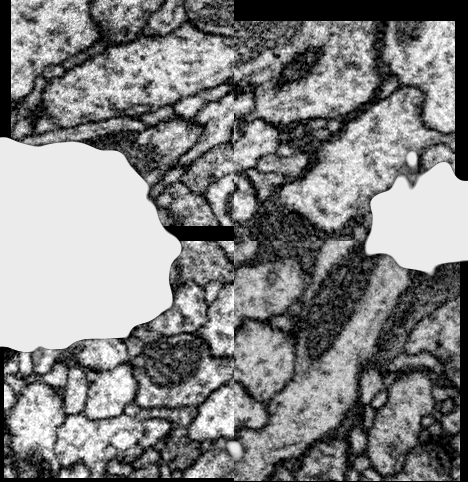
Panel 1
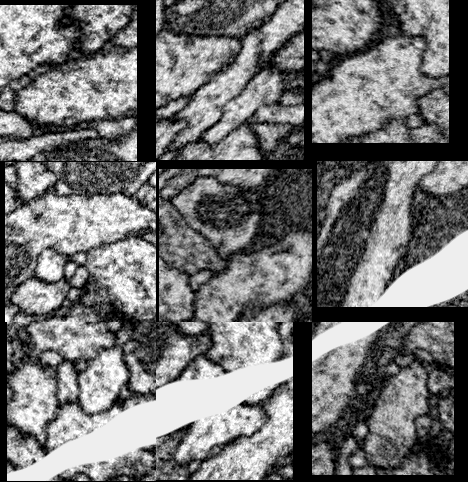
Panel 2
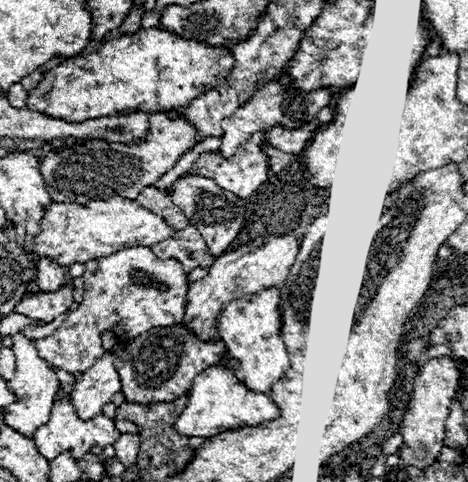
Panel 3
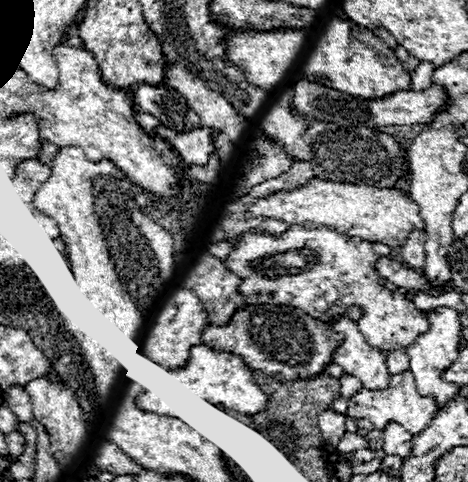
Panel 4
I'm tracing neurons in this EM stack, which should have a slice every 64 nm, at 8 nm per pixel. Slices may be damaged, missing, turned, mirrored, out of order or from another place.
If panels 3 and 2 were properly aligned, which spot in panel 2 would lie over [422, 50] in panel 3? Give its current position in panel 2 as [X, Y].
[387, 22]

